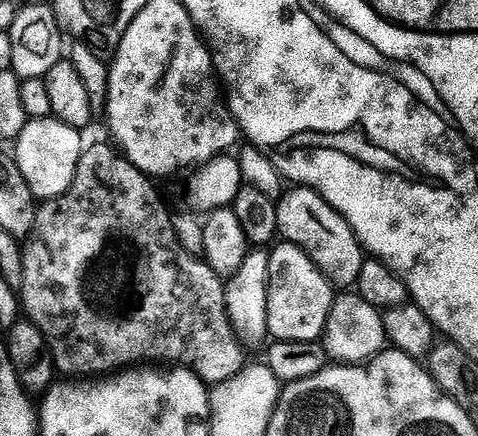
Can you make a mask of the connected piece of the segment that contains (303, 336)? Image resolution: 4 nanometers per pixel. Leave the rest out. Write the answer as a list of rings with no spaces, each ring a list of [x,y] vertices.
[[[283,241],[281,245],[275,245],[269,253],[269,337],[280,342],[317,342],[326,331],[336,297],[335,287],[331,286],[330,281],[320,272],[320,268],[316,268],[316,264],[308,260],[304,251],[287,241]]]

